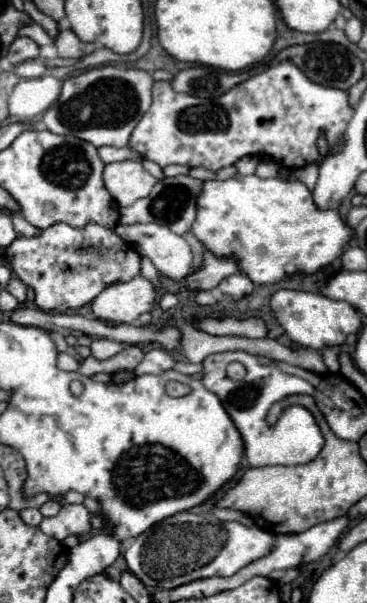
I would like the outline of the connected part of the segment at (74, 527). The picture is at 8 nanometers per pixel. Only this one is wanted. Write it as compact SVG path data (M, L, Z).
M64 504L52 518L44 518L40 530L56 540L64 540L70 534L86 534L90 530L90 512L82 504Z

